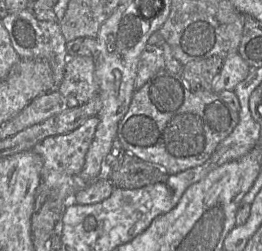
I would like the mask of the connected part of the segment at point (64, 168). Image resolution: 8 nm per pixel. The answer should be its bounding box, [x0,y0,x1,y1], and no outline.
[31,116,99,208]

